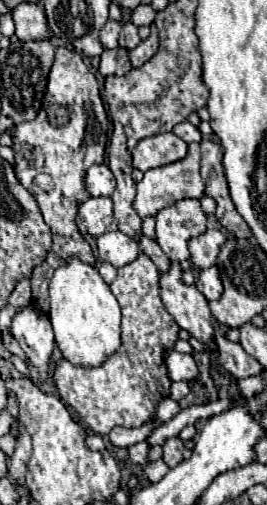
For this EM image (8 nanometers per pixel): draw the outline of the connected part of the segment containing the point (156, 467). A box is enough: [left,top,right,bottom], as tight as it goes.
[144,459,168,483]

